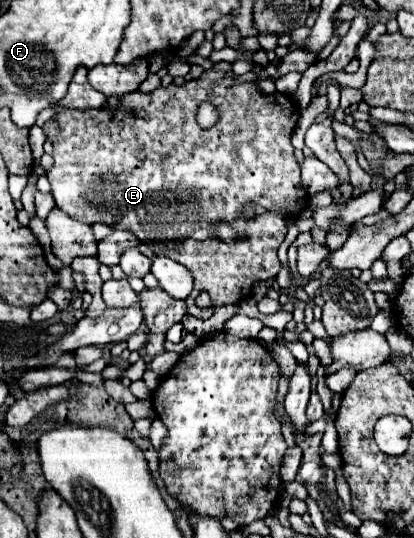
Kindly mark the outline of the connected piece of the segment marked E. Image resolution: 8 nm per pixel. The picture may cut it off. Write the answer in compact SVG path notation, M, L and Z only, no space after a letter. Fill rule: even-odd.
M210 69L210 71L204 71L198 79L186 81L182 87L176 87L176 85L172 83L172 85L168 85L168 87L158 87L156 91L152 91L152 93L148 93L148 95L146 95L146 93L140 93L140 91L134 91L134 93L130 93L130 95L124 95L124 97L122 97L122 107L120 107L116 113L112 113L112 111L108 111L108 109L90 109L90 111L64 109L64 111L60 111L58 115L54 115L54 117L44 125L44 127L46 127L46 135L48 135L48 137L52 139L52 143L54 143L54 151L52 151L54 165L48 169L46 177L48 177L50 185L52 185L52 197L54 197L54 201L56 201L56 207L62 209L64 213L68 213L70 217L74 217L74 219L78 219L78 221L88 221L90 225L94 225L94 223L110 223L110 225L114 225L114 227L118 227L118 229L132 229L140 241L144 241L144 243L150 243L150 241L152 241L152 243L150 243L150 249L152 249L156 255L164 255L164 257L168 257L168 259L174 259L174 261L182 263L182 265L192 273L192 277L194 277L194 289L192 289L192 293L186 297L188 315L194 315L194 317L200 317L200 319L208 319L208 317L214 315L214 309L216 309L216 307L226 305L226 303L236 303L236 301L248 297L250 291L252 291L252 285L254 285L256 281L274 279L274 277L278 275L280 261L278 261L276 251L278 251L280 243L282 243L284 237L286 237L286 221L284 221L282 215L270 213L270 207L282 205L282 207L286 209L284 213L294 217L300 209L304 209L306 197L308 197L308 193L304 191L304 187L302 187L302 183L300 183L300 167L298 167L298 163L296 163L294 149L292 149L292 145L290 145L290 135L292 135L294 127L296 127L296 121L298 121L298 111L294 111L294 105L292 105L290 99L280 99L278 95L262 95L252 83L234 85L230 77L226 77L226 75L222 75L222 73L214 71L214 69ZM202 101L210 101L210 103L220 111L220 119L218 119L218 123L216 123L212 129L202 129L202 127L198 125L198 121L196 121L198 105L200 105ZM246 117L250 119L250 127L244 125ZM138 151L144 151L146 157L144 157L144 159L138 159L138 157L136 157ZM90 195L96 197L96 199L102 197L104 203L102 203L102 205L96 205L96 203L90 199ZM250 205L266 207L266 213L256 215L256 217L244 217L240 211L242 211L244 207L250 207ZM212 217L220 217L220 219L232 221L232 225L236 225L236 229L248 233L246 241L236 243L236 245L226 245L224 241L212 239L212 237L206 233L206 223L212 221ZM142 227L160 227L160 233L142 233ZM202 289L208 291L208 295L210 295L210 299L212 299L212 307L200 309L200 307L196 305L196 297L200 295Z

